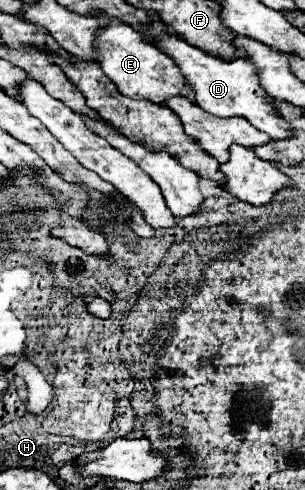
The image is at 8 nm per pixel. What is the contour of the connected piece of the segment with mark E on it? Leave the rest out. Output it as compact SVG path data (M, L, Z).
M110 18L108 26L98 28L96 52L104 74L118 86L120 94L126 94L128 98L134 100L146 98L154 104L166 104L166 100L172 96L182 96L192 102L196 100L192 86L184 82L184 76L180 74L180 68L172 62L172 58L168 58L156 46L144 42L140 32L132 30L130 26L122 24L116 18Z

